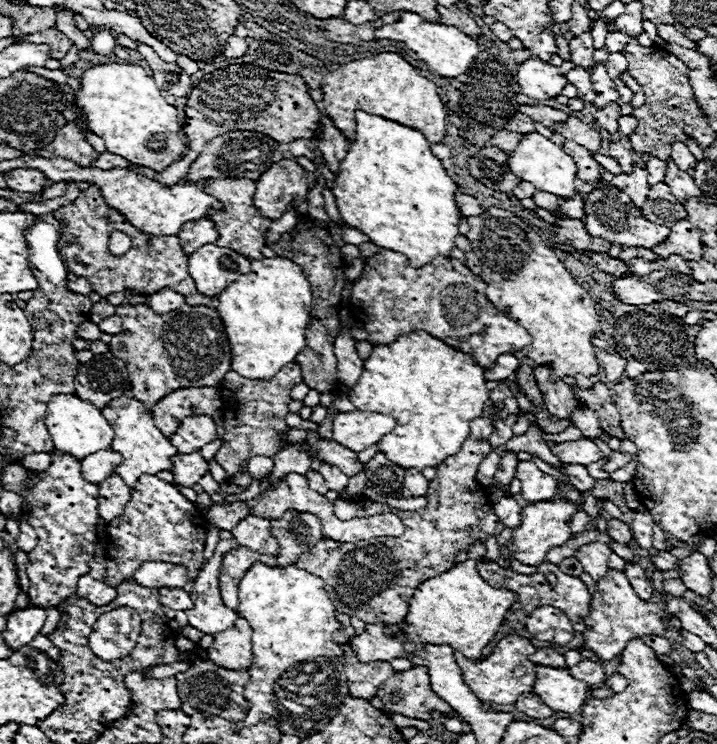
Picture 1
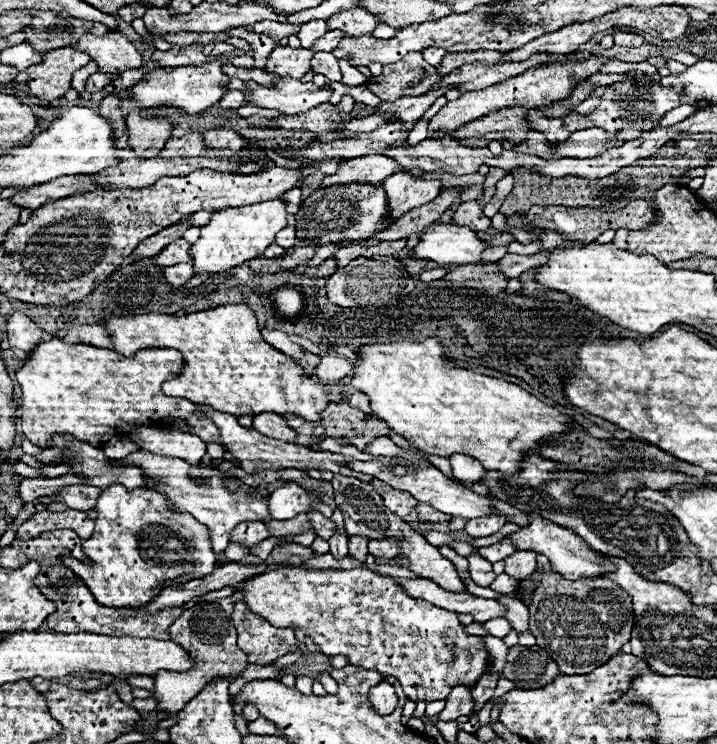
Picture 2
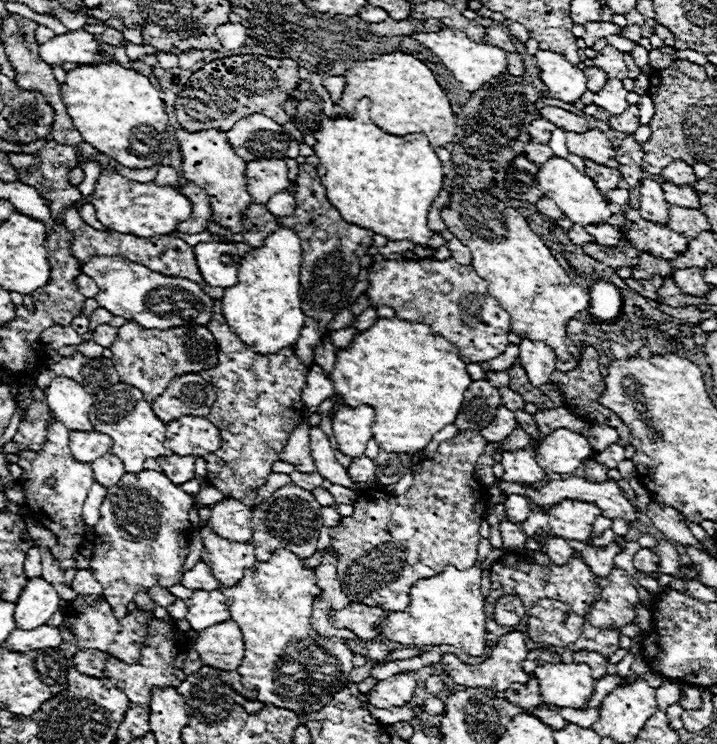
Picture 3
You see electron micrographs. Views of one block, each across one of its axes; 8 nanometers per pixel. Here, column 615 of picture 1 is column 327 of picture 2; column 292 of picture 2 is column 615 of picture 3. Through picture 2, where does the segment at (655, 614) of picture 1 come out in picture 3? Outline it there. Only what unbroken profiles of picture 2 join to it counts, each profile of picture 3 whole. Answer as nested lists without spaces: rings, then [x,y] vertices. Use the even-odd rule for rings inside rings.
[[[614,568],[606,578],[598,578],[602,594],[596,604],[592,604],[586,620],[596,628],[620,628],[632,624],[636,618],[636,604],[638,604],[638,590],[630,584],[630,576],[624,570]]]

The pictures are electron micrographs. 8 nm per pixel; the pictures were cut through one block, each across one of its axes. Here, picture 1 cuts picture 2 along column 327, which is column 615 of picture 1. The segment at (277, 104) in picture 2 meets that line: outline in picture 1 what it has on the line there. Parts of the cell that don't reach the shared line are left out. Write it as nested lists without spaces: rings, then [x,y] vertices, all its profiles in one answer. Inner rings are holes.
[[[596,64],[596,66],[592,68],[592,84],[594,84],[594,88],[596,88],[596,100],[594,100],[592,104],[594,104],[596,108],[604,108],[604,106],[608,106],[610,102],[618,102],[620,94],[618,94],[618,90],[614,88],[614,82],[612,82],[612,78],[608,76],[604,64]]]

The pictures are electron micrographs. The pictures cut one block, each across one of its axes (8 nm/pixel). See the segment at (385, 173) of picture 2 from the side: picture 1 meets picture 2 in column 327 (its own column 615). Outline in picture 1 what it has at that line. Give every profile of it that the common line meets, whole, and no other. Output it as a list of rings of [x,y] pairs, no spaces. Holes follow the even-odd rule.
[[[638,162],[636,168],[632,170],[632,174],[618,174],[618,176],[614,176],[612,184],[614,184],[616,188],[620,188],[622,192],[626,192],[628,198],[630,198],[638,208],[642,208],[644,202],[646,202],[646,198],[648,198],[648,190],[650,190],[646,164],[644,164],[644,162]]]

